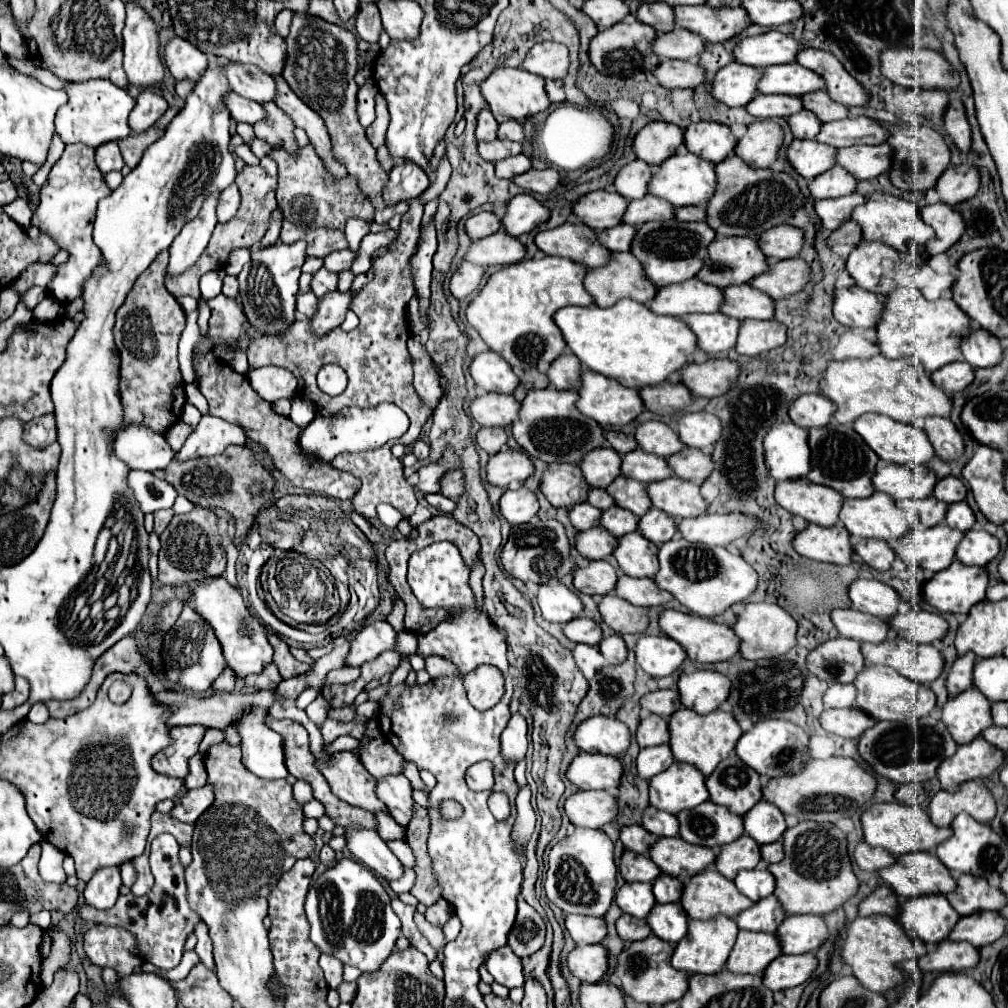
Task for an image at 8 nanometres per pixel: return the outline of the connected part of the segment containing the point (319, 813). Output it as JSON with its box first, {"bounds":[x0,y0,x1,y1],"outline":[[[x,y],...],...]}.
{"bounds":[304,798,324,818],"outline":[[[312,798],[306,806],[304,806],[304,816],[306,818],[322,818],[324,816],[324,808],[322,808],[322,804],[320,802],[316,802],[316,798]]]}

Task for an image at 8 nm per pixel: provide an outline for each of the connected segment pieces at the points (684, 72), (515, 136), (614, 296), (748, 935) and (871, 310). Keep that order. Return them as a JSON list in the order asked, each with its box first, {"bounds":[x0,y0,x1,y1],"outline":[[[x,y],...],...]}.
[{"bounds":[654,60,704,88],"outline":[[[662,60],[654,76],[664,88],[696,88],[704,82],[704,68],[684,60]]]},{"bounds":[498,120,526,142],"outline":[[[508,120],[508,122],[504,122],[504,124],[500,124],[500,128],[498,128],[498,138],[500,140],[514,140],[514,142],[524,142],[524,138],[526,138],[526,134],[524,134],[524,128],[522,128],[522,124],[518,124],[518,122],[514,122],[514,120]]]},{"bounds":[584,252,658,308],"outline":[[[630,252],[612,254],[606,266],[590,270],[584,286],[600,308],[610,308],[626,296],[636,302],[650,302],[658,290],[642,274],[642,264]]]},{"bounds":[726,930,782,974],"outline":[[[740,930],[738,940],[730,952],[726,970],[738,974],[762,974],[766,966],[782,954],[776,932],[748,932]]]},{"bounds":[834,286,884,328],"outline":[[[860,286],[834,290],[834,318],[842,326],[876,328],[882,308],[884,304],[878,300],[878,296]]]}]

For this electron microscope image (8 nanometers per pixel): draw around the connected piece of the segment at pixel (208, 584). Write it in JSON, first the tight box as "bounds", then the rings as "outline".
{"bounds":[190,576,274,678],"outline":[[[218,576],[218,578],[210,578],[206,582],[196,584],[192,588],[190,604],[214,628],[214,632],[222,644],[226,662],[236,672],[236,676],[244,678],[248,674],[258,674],[272,662],[274,652],[266,638],[266,628],[260,624],[260,620],[256,616],[250,614],[244,598],[240,596],[240,590],[230,586],[226,582],[226,578]]]}

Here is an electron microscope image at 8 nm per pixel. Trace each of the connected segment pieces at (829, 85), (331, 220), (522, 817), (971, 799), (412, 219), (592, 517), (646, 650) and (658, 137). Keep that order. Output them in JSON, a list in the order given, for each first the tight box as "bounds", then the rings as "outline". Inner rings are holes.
[{"bounds":[796,48,870,106],"outline":[[[804,48],[798,52],[796,58],[798,64],[804,68],[814,70],[826,80],[826,92],[844,106],[866,106],[870,96],[864,90],[864,86],[852,78],[844,66],[834,58],[830,52],[816,50],[816,48]]]},{"bounds":[270,144,374,230],"outline":[[[312,144],[302,148],[298,156],[290,156],[286,150],[274,150],[270,158],[278,164],[278,188],[276,188],[276,200],[278,208],[284,216],[284,220],[294,222],[296,226],[304,228],[338,228],[342,230],[348,222],[348,218],[360,218],[366,222],[374,220],[374,206],[366,202],[364,194],[358,188],[358,182],[354,176],[346,176],[342,180],[332,178],[318,154],[314,152]]]},{"bounds":[512,788,536,856],"outline":[[[522,788],[518,792],[518,798],[516,798],[516,806],[518,806],[518,816],[516,816],[516,822],[514,822],[514,830],[512,830],[512,836],[516,840],[516,844],[520,846],[520,854],[524,856],[526,852],[526,844],[534,832],[534,824],[536,824],[536,814],[530,806],[530,788]]]},{"bounds":[928,782,996,826],"outline":[[[964,782],[958,792],[940,790],[928,808],[930,820],[936,826],[950,826],[960,812],[978,818],[978,822],[990,822],[996,816],[994,796],[982,784]]]},{"bounds":[246,198,432,445],"outline":[[[420,198],[410,200],[410,210],[402,216],[402,226],[398,232],[398,240],[390,244],[388,254],[382,254],[372,260],[374,280],[366,284],[352,302],[352,310],[360,318],[360,324],[352,332],[342,332],[340,328],[326,332],[326,336],[316,336],[308,328],[306,318],[298,318],[294,326],[280,338],[266,336],[250,336],[250,344],[246,348],[250,368],[262,368],[266,364],[282,366],[294,372],[300,380],[298,390],[302,396],[308,396],[322,416],[336,414],[344,406],[362,406],[370,408],[380,402],[398,404],[406,416],[410,418],[410,428],[400,439],[395,441],[411,445],[418,440],[422,424],[432,416],[432,408],[428,408],[414,390],[414,368],[412,358],[408,354],[406,342],[410,338],[410,328],[406,320],[406,306],[414,296],[414,280],[410,278],[410,258],[418,248],[421,234],[424,204]],[[324,364],[338,364],[348,374],[348,388],[340,396],[324,394],[316,384],[316,374]]]},{"bounds":[570,502,602,532],"outline":[[[582,502],[582,504],[570,508],[572,526],[574,526],[578,532],[590,530],[590,528],[594,528],[594,526],[600,526],[600,514],[602,514],[602,510],[590,506],[588,502]]]},{"bounds":[636,634,686,678],"outline":[[[642,634],[636,644],[638,666],[654,678],[670,676],[686,660],[686,650],[668,636]]]},{"bounds":[634,122,684,166],"outline":[[[650,122],[634,138],[634,152],[650,166],[660,166],[684,142],[684,130],[668,122]]]}]

